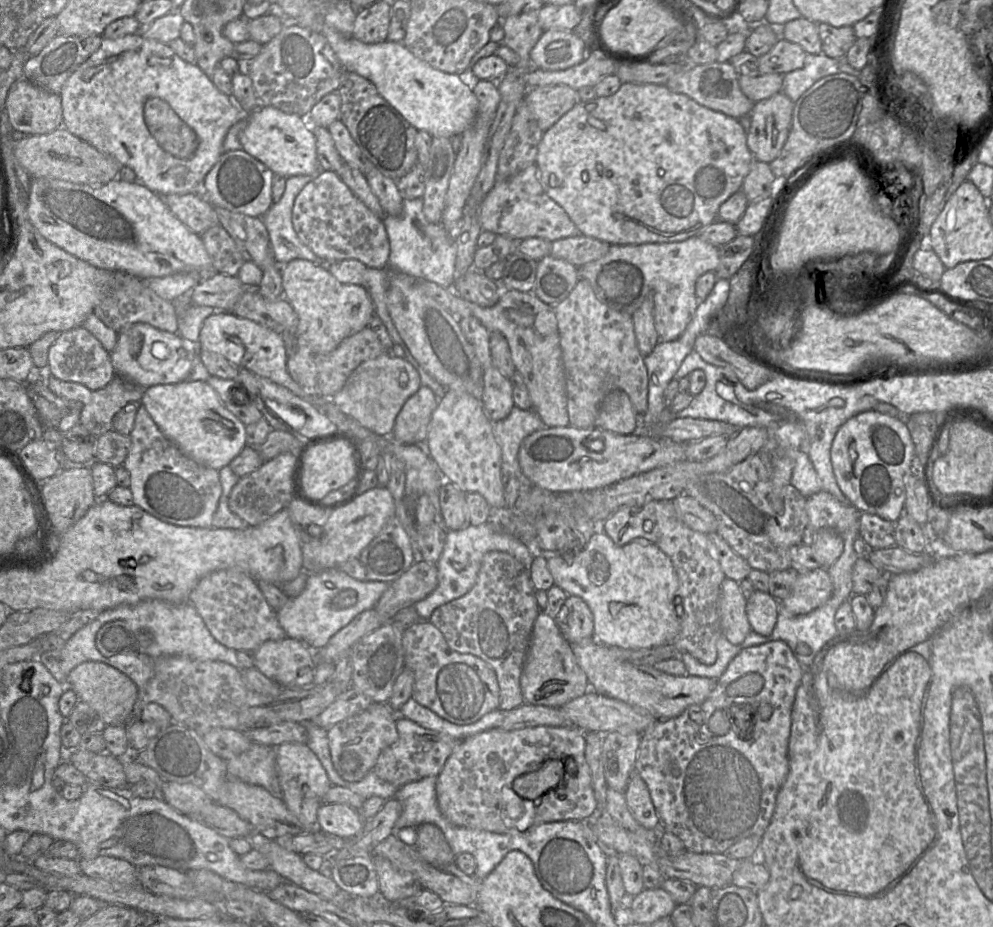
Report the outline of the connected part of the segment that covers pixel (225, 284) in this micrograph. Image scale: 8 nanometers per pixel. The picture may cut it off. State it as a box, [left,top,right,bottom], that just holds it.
[190,273,245,312]

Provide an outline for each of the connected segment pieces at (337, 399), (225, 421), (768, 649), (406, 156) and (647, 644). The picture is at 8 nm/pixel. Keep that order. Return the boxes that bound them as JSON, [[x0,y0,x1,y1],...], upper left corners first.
[[331,353,421,436],[141,381,247,471],[634,640,804,854],[338,70,418,181],[545,531,680,649]]

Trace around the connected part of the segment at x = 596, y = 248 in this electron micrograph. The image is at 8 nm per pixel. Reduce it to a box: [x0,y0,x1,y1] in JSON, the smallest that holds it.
[550,235,610,267]

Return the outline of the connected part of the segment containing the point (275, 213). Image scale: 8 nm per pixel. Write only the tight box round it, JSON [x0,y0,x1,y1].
[261,175,325,266]

